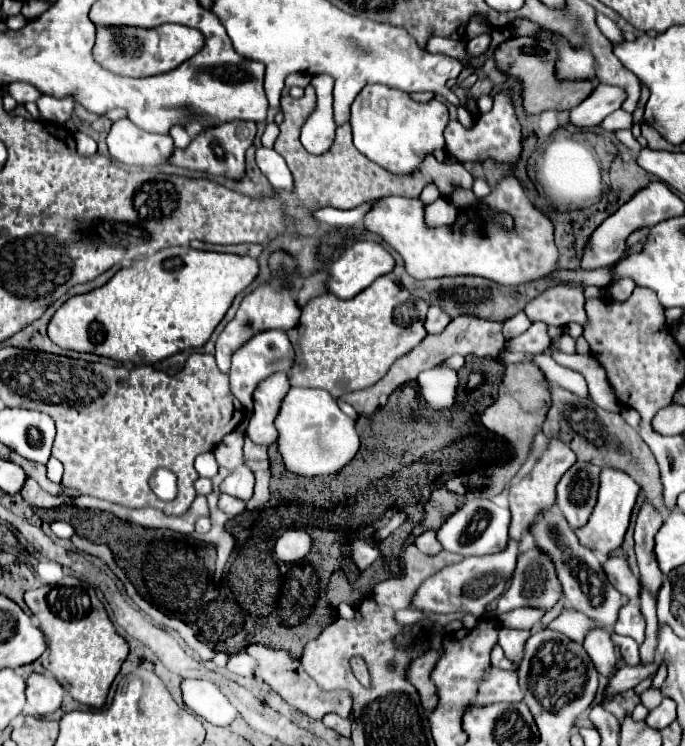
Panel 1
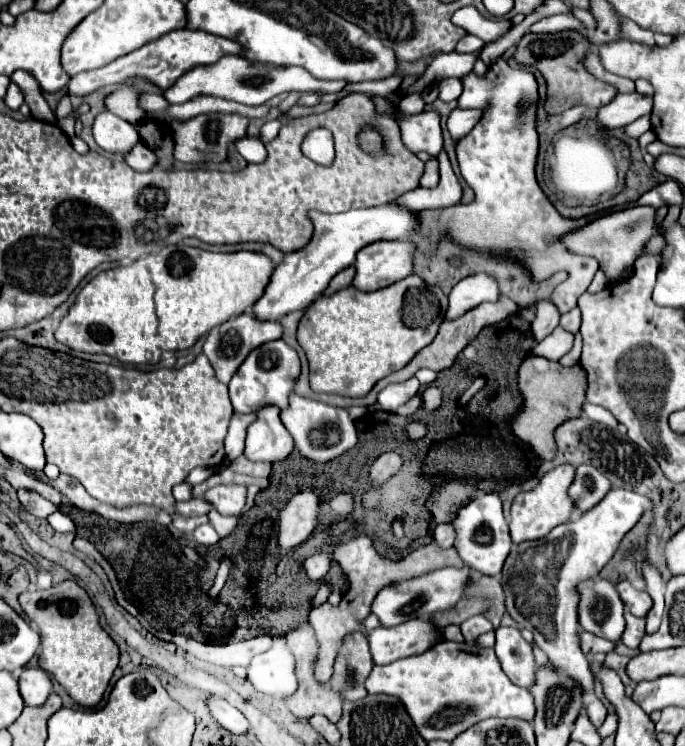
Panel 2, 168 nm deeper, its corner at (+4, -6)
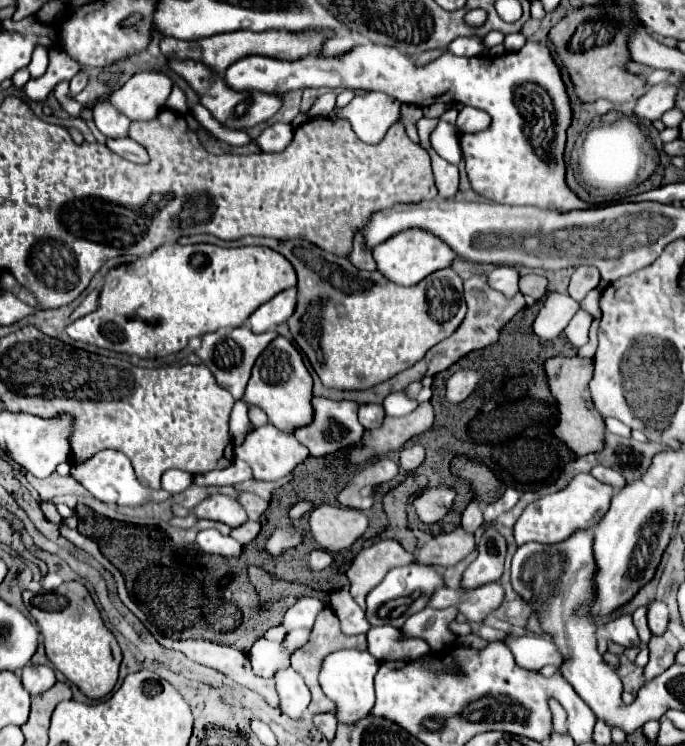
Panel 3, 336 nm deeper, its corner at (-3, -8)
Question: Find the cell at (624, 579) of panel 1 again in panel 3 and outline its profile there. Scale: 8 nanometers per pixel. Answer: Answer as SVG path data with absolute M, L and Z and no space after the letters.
M657 600L651 602L647 618L649 618L649 628L651 628L653 636L661 636L667 630L669 612L667 612L667 606L663 602L657 602Z

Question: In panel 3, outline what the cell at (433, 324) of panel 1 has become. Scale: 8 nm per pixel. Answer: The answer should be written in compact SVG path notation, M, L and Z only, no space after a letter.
M497 266L491 274L489 274L489 284L491 288L503 292L507 298L513 298L519 292L519 272L513 266Z

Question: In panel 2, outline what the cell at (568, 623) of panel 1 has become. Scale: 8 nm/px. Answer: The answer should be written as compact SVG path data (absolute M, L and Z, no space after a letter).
M580 630L580 648L584 650L586 656L590 656L590 652L592 652L592 654L598 654L598 652L602 652L602 654L614 652L614 650L616 650L616 644L610 642L610 640L598 638L598 636L590 634L590 632Z

